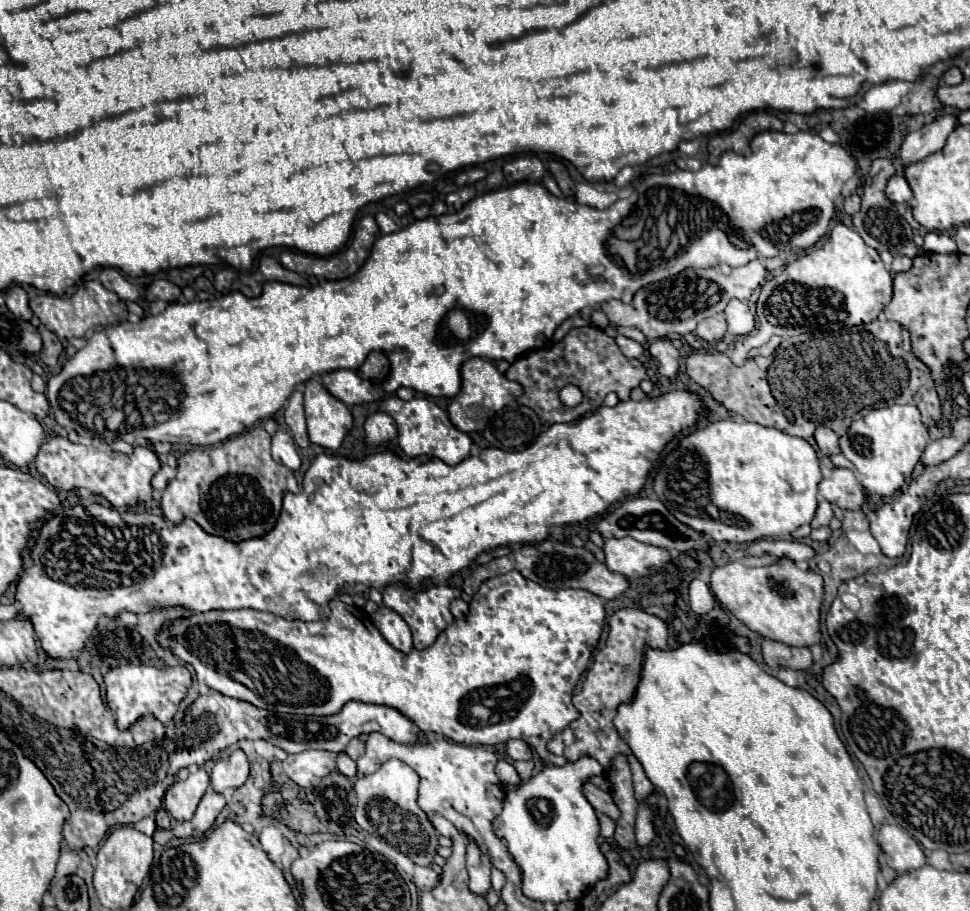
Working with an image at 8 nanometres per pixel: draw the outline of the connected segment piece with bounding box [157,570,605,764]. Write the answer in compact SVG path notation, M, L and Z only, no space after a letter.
M511 570L507 574L495 576L495 578L487 578L477 594L473 596L473 600L469 602L469 612L467 616L455 620L451 626L447 626L437 640L423 648L417 650L413 648L409 654L395 650L385 638L383 634L373 626L371 618L367 616L365 610L357 610L355 606L349 606L341 600L333 600L331 602L331 614L325 620L315 620L315 622L303 622L303 620L287 620L283 616L271 614L271 612L259 612L259 610L209 610L209 612L195 612L189 618L177 618L173 622L167 624L167 628L161 628L157 632L157 642L161 648L171 648L171 652L181 658L185 664L193 666L197 682L225 694L237 700L245 700L251 702L257 708L267 708L273 712L287 712L287 714L315 714L315 716L327 716L327 714L337 714L349 700L359 700L359 702L369 702L369 704L385 704L391 708L397 708L399 712L405 712L405 716L409 716L423 732L437 732L443 734L455 742L461 744L483 744L483 746L493 746L499 742L507 742L511 738L521 738L525 740L541 758L553 762L553 764L563 764L563 758L557 756L549 756L549 752L545 752L547 742L561 732L571 720L575 720L579 716L577 708L571 704L571 694L575 690L575 684L579 682L581 674L585 672L589 658L595 650L595 646L599 644L601 632L603 632L603 624L605 624L605 608L603 608L603 600L599 596L593 596L587 590L573 590L573 588L565 588L565 590L549 590L543 588L541 584L523 578L517 570Z

